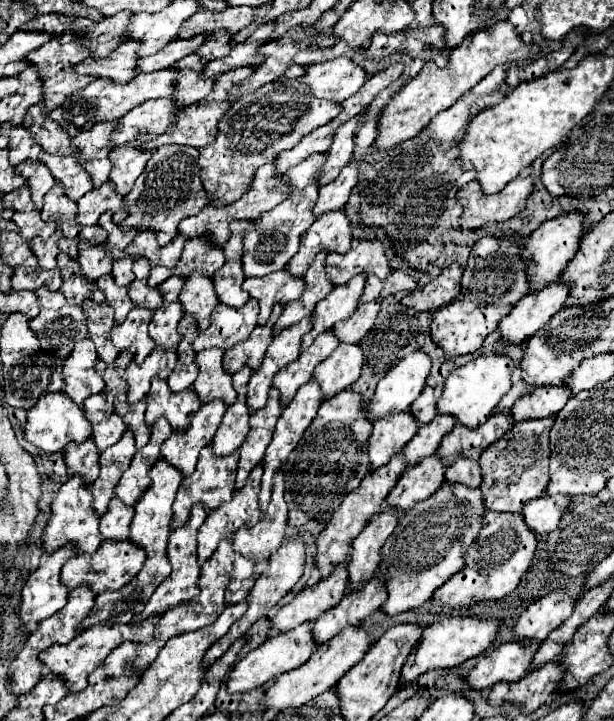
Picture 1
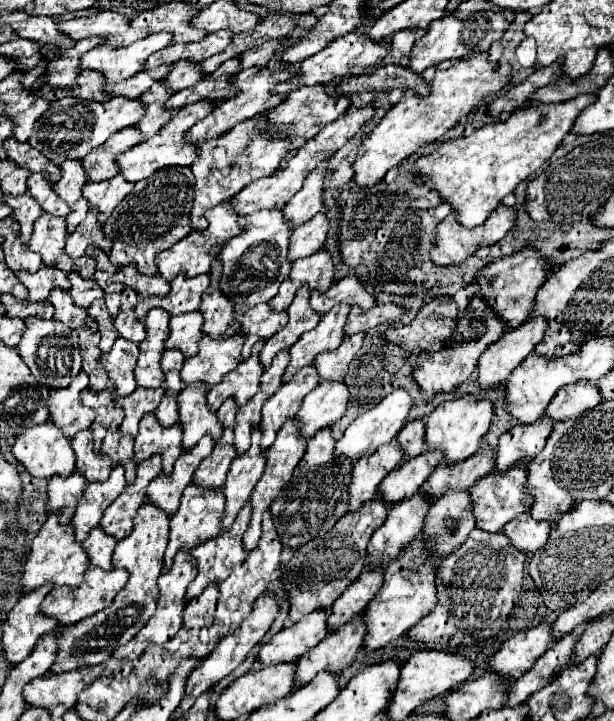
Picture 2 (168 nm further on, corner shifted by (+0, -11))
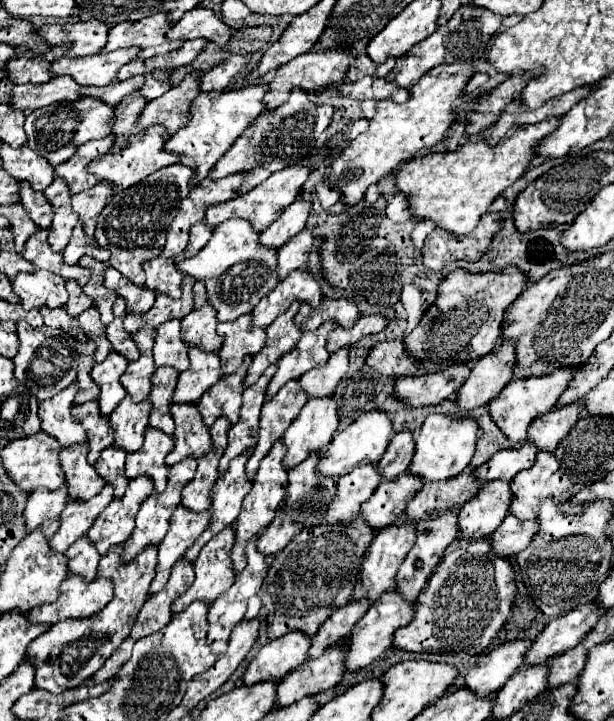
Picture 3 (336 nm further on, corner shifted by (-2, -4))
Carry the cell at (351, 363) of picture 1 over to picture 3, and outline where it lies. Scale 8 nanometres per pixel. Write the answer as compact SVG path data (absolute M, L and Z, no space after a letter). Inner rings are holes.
M333 398L307 400L299 416L293 420L283 436L283 444L287 448L283 468L291 470L307 456L321 452L331 442L337 426L339 418Z

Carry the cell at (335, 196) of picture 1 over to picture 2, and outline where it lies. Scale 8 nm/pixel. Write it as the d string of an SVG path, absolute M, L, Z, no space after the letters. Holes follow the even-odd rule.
M325 211L317 213L313 219L295 227L291 235L291 261L299 257L307 257L311 255L311 251L323 247L327 239L327 231L329 231L329 217Z

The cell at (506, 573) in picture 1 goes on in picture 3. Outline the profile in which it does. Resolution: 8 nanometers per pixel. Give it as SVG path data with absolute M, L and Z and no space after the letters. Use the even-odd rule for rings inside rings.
M453 540L429 584L415 602L413 620L393 634L393 646L405 652L459 654L459 658L481 654L505 624L517 594L511 560L493 556L489 540Z

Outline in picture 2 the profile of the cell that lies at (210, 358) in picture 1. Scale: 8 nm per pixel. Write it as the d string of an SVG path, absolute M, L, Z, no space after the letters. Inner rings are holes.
M189 383L179 395L179 421L183 425L183 449L191 449L205 433L215 441L223 433L223 425L217 419L217 413L209 409L207 403L207 383Z

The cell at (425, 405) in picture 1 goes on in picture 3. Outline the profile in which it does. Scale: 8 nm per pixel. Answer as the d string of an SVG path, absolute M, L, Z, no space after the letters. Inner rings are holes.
M399 432L391 438L387 452L377 462L381 468L383 480L395 480L409 468L409 460L413 458L413 434L411 432Z

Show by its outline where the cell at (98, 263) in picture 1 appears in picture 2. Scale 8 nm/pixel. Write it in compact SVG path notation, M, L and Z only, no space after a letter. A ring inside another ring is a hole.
M77 271L69 273L69 281L71 281L71 297L79 307L87 309L95 299L105 295L105 291L97 285L95 279L83 279Z

